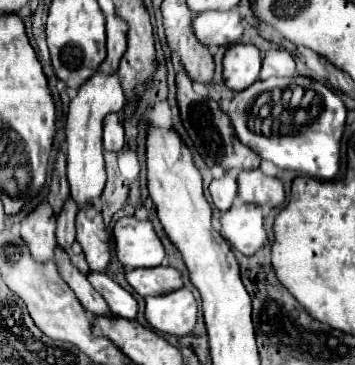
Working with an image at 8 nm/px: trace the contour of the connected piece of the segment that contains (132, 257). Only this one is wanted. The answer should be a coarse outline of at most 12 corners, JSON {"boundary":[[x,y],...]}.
{"boundary":[[122,217],[112,229],[126,269],[158,267],[166,257],[150,221]]}

